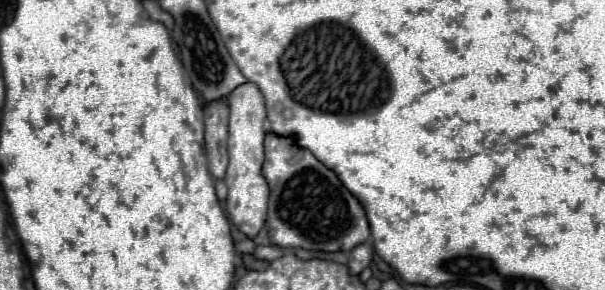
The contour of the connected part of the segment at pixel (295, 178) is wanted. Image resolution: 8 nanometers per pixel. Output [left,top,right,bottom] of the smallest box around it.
[264,136,370,252]

